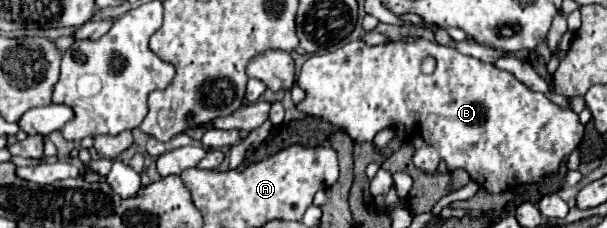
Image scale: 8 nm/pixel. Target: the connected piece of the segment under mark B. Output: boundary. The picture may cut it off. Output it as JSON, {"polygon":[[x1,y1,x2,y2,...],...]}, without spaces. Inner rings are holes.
{"polygon":[[424,38,392,42,386,46,366,46,362,40,354,40,334,52,310,56,300,70,298,86,306,92,304,100,296,104,300,112,346,128,356,142,372,142,380,130,398,122,406,128,406,134,416,148,416,168,436,172,438,160,444,160,448,170,466,170,474,182,492,194,506,192,518,184,536,182,544,174,554,174,562,160,578,148,584,136,584,126,574,110,560,108,544,94,530,90,510,72,498,70,494,64,484,64,450,46,432,44],[426,56,436,58,436,70,432,74,422,74,420,64]]}

